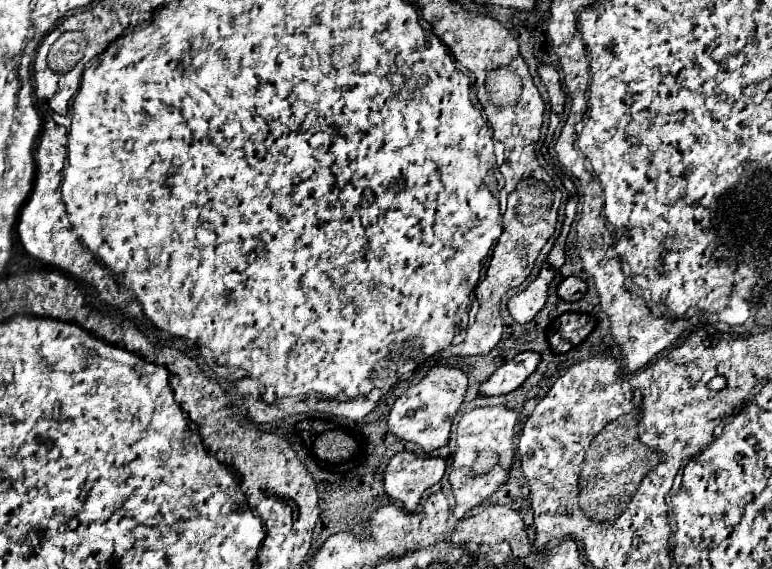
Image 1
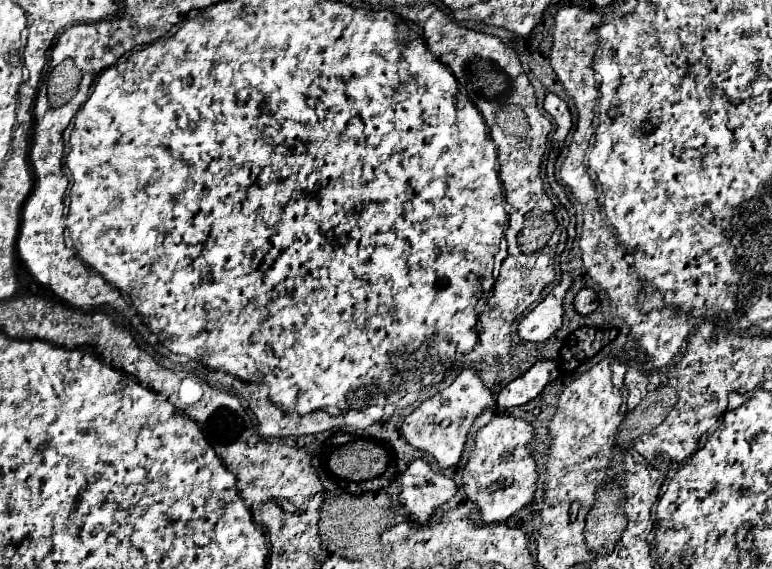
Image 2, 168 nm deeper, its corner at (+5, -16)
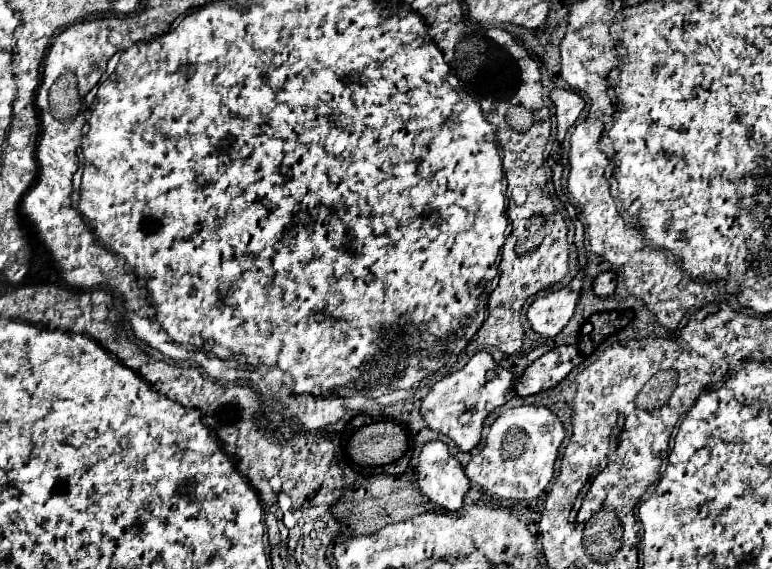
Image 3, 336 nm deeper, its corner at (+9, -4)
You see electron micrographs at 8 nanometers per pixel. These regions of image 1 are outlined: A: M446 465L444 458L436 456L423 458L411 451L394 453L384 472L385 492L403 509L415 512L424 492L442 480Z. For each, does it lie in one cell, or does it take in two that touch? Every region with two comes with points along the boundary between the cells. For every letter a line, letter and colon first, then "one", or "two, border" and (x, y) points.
A: one

